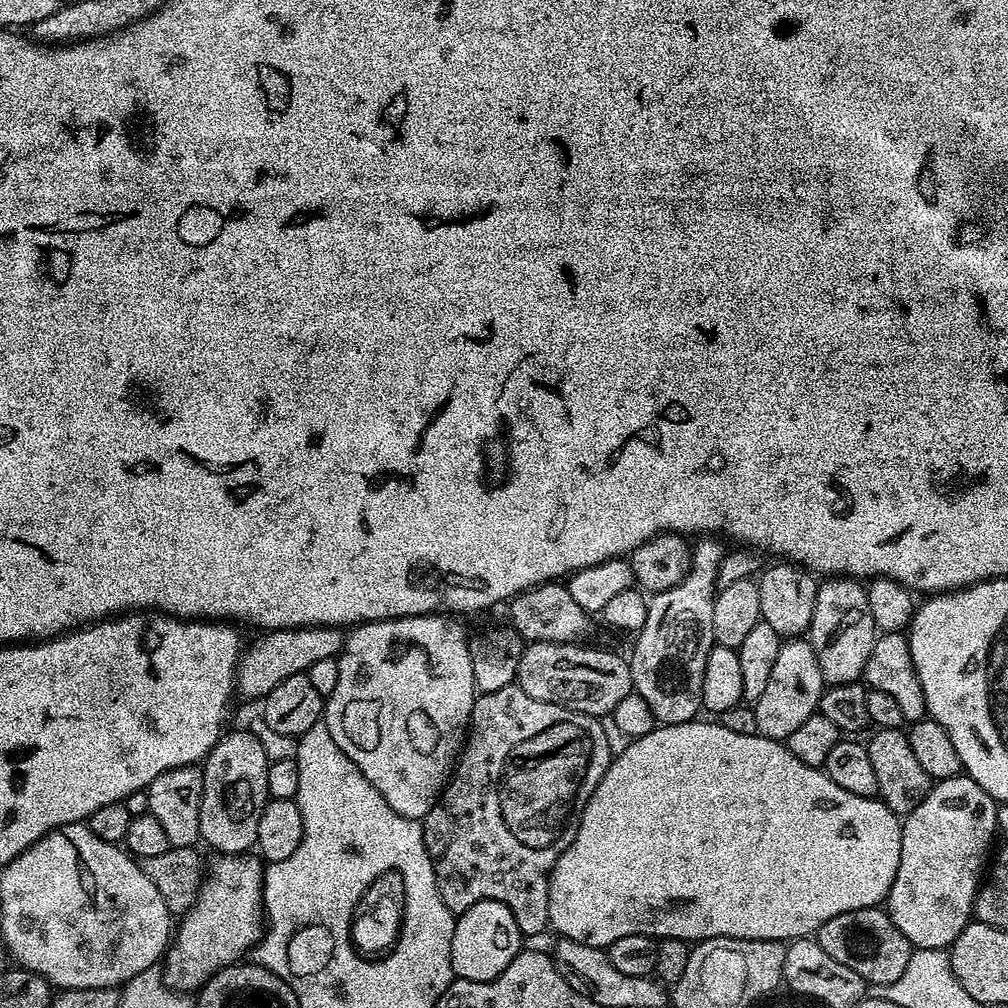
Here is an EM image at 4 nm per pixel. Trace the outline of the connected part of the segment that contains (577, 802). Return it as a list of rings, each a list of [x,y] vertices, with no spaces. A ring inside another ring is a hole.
[[[519,683],[508,684],[502,690],[481,692],[476,697],[472,707],[472,723],[466,733],[466,743],[461,751],[460,759],[440,797],[427,816],[422,821],[426,850],[432,859],[436,871],[436,885],[442,894],[442,902],[454,914],[470,910],[474,902],[493,900],[502,902],[514,914],[514,922],[518,922],[521,933],[525,937],[540,936],[544,931],[549,931],[550,925],[550,890],[548,883],[552,877],[558,858],[571,846],[580,829],[580,819],[588,799],[602,782],[608,767],[612,765],[612,751],[606,742],[604,720],[595,716],[587,716],[569,708],[558,706],[554,702],[542,702],[538,698],[530,698],[526,690],[522,690]]]

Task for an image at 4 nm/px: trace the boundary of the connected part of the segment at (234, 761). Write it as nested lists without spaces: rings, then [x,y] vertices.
[[[249,730],[220,737],[202,761],[202,814],[198,814],[200,840],[213,848],[213,853],[226,856],[248,854],[256,848],[258,822],[270,799],[266,786],[269,759],[262,742]]]

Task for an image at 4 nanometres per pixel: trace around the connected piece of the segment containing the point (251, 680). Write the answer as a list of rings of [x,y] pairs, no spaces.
[[[278,628],[265,631],[248,650],[241,655],[236,665],[236,686],[239,695],[248,700],[259,701],[268,696],[274,686],[299,672],[307,673],[314,662],[322,658],[339,657],[344,651],[345,633],[338,628]]]

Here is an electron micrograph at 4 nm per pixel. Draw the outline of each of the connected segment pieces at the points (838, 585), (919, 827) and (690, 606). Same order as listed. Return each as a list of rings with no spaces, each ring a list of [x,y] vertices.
[[[846,576],[825,579],[816,589],[810,643],[818,658],[825,685],[855,684],[863,677],[870,650],[874,650],[878,635],[867,592],[867,587],[859,579]]]
[[[961,774],[935,781],[926,798],[903,817],[902,854],[886,911],[913,949],[947,949],[973,919],[976,892],[998,836],[997,807],[978,782]]]
[[[700,538],[692,544],[692,561],[686,578],[682,578],[678,586],[655,593],[649,599],[646,622],[642,630],[635,633],[633,640],[636,641],[632,644],[632,656],[627,657],[632,690],[649,706],[657,725],[681,724],[687,720],[694,720],[701,711],[702,678],[706,674],[710,650],[717,645],[714,638],[714,602],[720,583],[720,561],[724,559],[726,551],[725,545],[722,546],[719,542],[721,543],[716,538]]]

